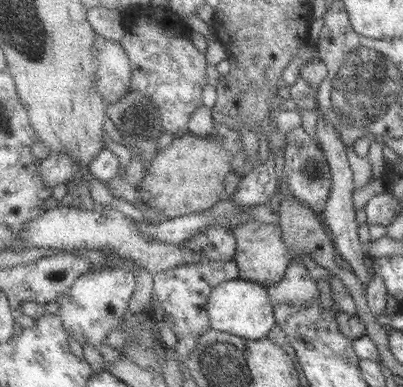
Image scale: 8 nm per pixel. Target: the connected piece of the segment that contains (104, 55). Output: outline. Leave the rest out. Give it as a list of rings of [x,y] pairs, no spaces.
[[[99,36],[93,52],[99,60],[97,90],[110,106],[117,104],[132,90],[132,70],[126,50],[121,43]]]

